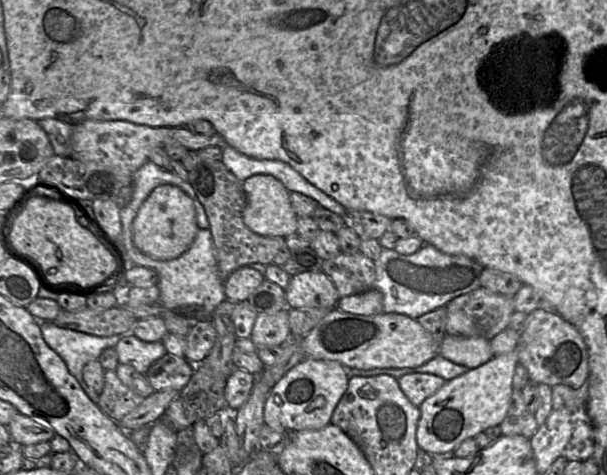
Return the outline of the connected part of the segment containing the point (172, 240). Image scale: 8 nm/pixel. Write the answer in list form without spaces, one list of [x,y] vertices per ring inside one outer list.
[[[172,184],[157,186],[140,206],[132,224],[134,245],[144,254],[157,260],[172,260],[186,252],[198,232],[192,199]]]

